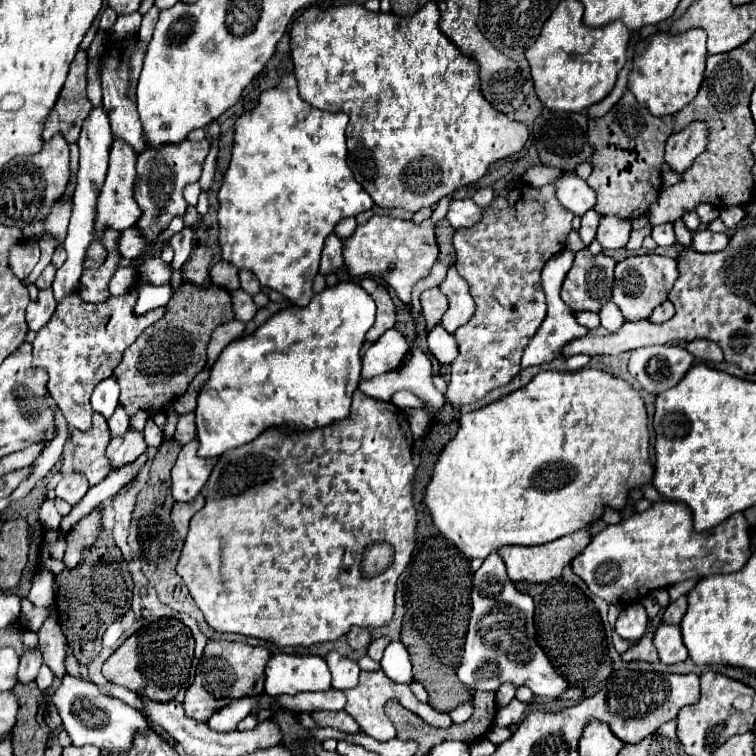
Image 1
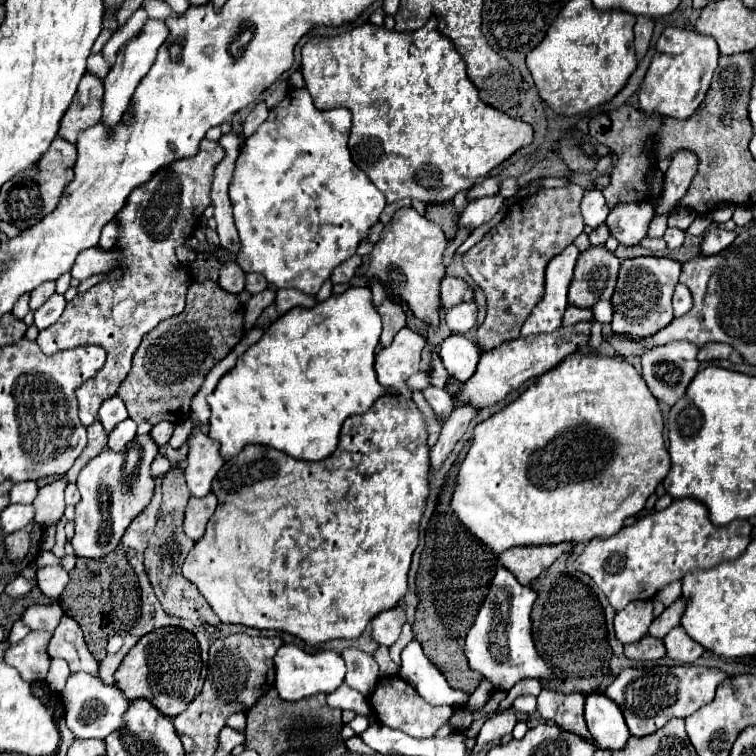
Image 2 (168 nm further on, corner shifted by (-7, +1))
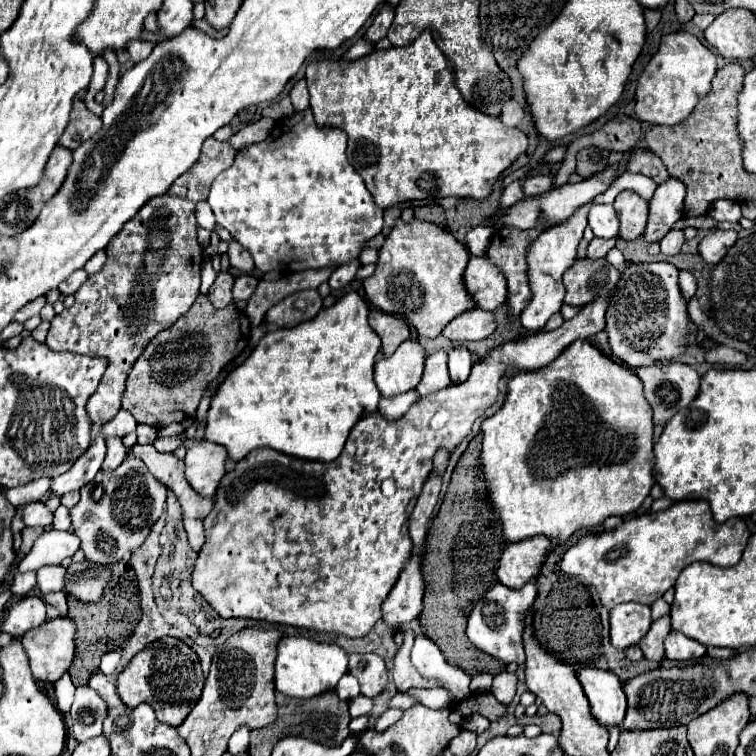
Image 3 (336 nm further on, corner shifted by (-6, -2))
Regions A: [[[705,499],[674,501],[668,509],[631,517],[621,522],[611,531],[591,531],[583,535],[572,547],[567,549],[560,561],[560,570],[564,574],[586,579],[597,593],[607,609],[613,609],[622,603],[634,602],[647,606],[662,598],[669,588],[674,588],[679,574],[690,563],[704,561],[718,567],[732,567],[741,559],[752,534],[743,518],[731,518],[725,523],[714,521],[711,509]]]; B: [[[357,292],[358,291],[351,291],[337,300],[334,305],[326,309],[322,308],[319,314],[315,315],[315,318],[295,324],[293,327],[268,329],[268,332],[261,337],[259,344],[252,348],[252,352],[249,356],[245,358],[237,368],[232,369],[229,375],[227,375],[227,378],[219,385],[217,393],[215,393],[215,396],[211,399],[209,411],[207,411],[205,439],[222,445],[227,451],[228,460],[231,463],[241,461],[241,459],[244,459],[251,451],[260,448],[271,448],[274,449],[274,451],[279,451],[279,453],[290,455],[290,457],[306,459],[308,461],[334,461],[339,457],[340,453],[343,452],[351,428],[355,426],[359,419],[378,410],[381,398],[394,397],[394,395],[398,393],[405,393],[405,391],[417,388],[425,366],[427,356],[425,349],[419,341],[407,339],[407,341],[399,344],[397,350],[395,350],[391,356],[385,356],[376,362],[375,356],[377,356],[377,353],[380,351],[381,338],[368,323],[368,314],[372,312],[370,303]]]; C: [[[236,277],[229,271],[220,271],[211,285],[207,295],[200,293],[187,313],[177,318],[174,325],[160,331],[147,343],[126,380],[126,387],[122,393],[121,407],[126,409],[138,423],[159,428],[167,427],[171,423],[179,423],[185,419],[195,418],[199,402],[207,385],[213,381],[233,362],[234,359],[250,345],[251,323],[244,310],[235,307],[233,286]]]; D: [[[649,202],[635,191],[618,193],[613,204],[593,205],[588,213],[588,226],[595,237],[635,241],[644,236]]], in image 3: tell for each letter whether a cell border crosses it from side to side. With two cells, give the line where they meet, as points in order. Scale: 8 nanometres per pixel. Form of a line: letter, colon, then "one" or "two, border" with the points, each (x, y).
A: one
B: two, border (376, 362), (373, 366), (373, 378), (382, 397)
C: two, border (208, 294), (210, 301), (219, 308), (231, 302), (233, 303)
D: two, border (612, 204), (619, 223), (618, 237)

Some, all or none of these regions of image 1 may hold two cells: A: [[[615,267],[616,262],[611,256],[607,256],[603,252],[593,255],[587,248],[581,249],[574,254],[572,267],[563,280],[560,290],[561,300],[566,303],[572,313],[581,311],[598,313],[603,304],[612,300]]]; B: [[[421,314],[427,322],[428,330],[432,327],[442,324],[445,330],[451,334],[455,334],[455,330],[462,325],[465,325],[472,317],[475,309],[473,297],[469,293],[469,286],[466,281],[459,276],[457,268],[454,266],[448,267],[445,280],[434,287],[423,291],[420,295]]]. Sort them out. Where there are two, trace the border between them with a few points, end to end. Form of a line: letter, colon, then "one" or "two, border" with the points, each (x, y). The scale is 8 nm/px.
A: one
B: two, border (438, 287), (439, 291), (447, 299), (447, 305), (440, 320), (441, 323)

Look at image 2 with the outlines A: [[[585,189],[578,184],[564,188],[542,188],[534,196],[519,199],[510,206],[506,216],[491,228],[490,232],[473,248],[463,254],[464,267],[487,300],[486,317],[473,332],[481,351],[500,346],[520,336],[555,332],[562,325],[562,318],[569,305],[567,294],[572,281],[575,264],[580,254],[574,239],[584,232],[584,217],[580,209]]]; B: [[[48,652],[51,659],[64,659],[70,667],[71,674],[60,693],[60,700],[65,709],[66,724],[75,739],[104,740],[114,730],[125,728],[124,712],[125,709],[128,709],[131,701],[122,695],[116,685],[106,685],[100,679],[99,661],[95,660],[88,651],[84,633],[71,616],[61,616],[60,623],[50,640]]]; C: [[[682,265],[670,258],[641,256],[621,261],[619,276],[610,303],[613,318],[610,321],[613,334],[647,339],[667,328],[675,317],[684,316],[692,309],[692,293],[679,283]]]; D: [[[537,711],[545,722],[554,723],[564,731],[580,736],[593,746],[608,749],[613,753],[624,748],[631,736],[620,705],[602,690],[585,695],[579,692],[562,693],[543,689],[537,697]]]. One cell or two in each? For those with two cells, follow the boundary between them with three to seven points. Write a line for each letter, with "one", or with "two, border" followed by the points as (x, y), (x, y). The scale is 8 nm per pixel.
A: two, border (572, 243), (564, 247), (545, 266), (543, 295), (521, 325), (521, 335)
B: two, border (71, 673), (86, 671), (98, 676)
C: two, border (679, 283), (674, 287), (671, 298), (674, 317)
D: two, border (585, 695), (584, 720), (594, 745)

